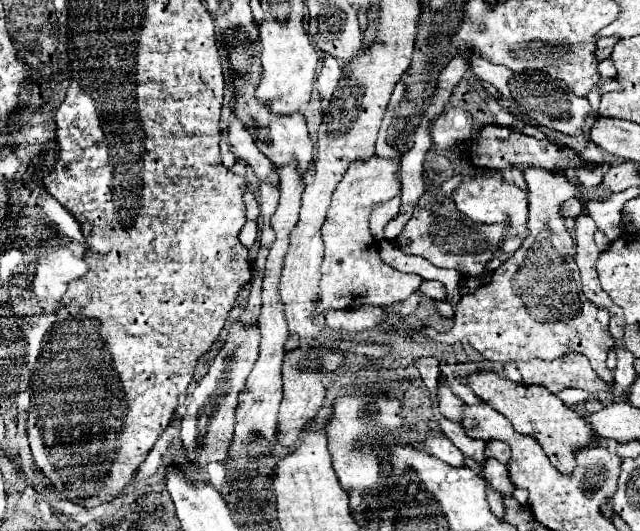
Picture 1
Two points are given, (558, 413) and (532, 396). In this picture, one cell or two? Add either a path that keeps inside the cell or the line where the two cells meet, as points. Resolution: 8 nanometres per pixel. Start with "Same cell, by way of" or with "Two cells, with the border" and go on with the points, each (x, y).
Same cell, by way of (541, 411)

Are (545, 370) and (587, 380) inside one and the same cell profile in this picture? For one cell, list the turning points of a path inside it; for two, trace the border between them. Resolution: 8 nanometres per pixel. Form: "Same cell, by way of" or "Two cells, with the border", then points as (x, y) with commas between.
Same cell, by way of (568, 376)

